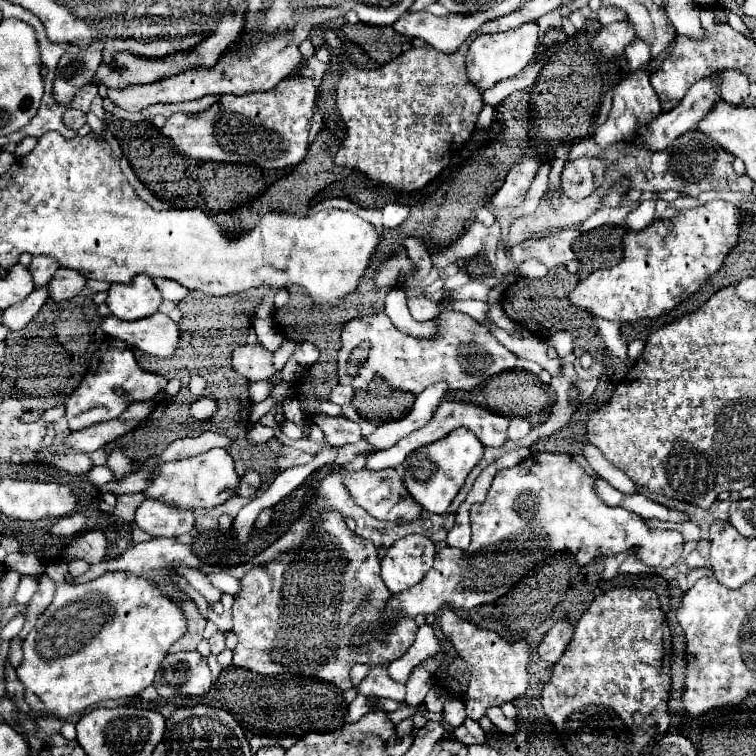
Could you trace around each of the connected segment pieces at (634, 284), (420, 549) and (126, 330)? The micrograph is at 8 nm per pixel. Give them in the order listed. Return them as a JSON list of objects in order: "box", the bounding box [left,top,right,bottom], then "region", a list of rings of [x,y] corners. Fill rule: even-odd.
[{"box":[569,201,741,321],"region":[[[709,201],[701,207],[679,211],[673,219],[657,219],[649,229],[633,233],[629,231],[623,237],[623,259],[611,269],[597,269],[571,291],[569,301],[589,313],[603,313],[605,319],[617,321],[637,321],[645,317],[659,317],[661,313],[673,309],[683,299],[693,295],[713,273],[723,265],[725,255],[737,243],[739,237],[741,213],[735,205],[727,201]]]},{"box":[381,535,435,593],"region":[[[407,535],[395,541],[381,559],[381,577],[391,593],[401,593],[419,583],[433,567],[435,543],[425,535]]]},{"box":[101,311,179,357],"region":[[[159,311],[141,321],[121,321],[113,315],[105,315],[101,317],[101,329],[111,337],[129,343],[129,347],[137,347],[157,357],[173,355],[179,339],[179,325]]]}]

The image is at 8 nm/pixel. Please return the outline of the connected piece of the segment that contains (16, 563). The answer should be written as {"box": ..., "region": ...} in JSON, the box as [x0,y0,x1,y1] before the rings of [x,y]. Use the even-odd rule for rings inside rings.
{"box":[5,553,45,575],"region":[[[23,553],[7,555],[5,565],[9,569],[15,569],[15,571],[25,573],[25,575],[39,575],[45,571],[45,567],[39,563],[39,559],[35,559],[35,555],[23,555]]]}

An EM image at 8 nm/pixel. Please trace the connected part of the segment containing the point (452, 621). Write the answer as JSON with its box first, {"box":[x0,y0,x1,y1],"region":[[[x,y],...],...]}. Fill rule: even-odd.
{"box":[439,607,531,721],"region":[[[445,607],[439,617],[443,635],[457,649],[459,657],[471,663],[471,683],[467,685],[465,709],[467,717],[479,721],[485,711],[493,705],[503,705],[505,701],[513,701],[521,697],[529,687],[527,663],[531,661],[531,643],[527,641],[507,641],[497,631],[479,629],[463,618],[459,618],[454,609]]]}

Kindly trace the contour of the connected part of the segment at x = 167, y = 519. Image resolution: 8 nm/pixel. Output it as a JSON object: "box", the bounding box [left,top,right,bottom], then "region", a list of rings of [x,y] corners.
{"box":[135,499,193,537],"region":[[[145,499],[135,513],[135,523],[141,531],[153,537],[179,537],[193,529],[193,513],[173,509],[161,501]]]}

